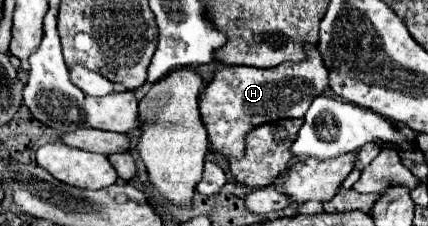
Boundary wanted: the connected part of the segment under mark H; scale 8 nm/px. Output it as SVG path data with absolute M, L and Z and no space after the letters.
M305 43L305 59L299 63L281 63L273 69L225 65L215 73L213 81L203 91L199 109L213 149L225 157L243 157L243 137L251 127L277 119L303 117L311 101L325 91L329 91L329 71L321 59L317 45Z

